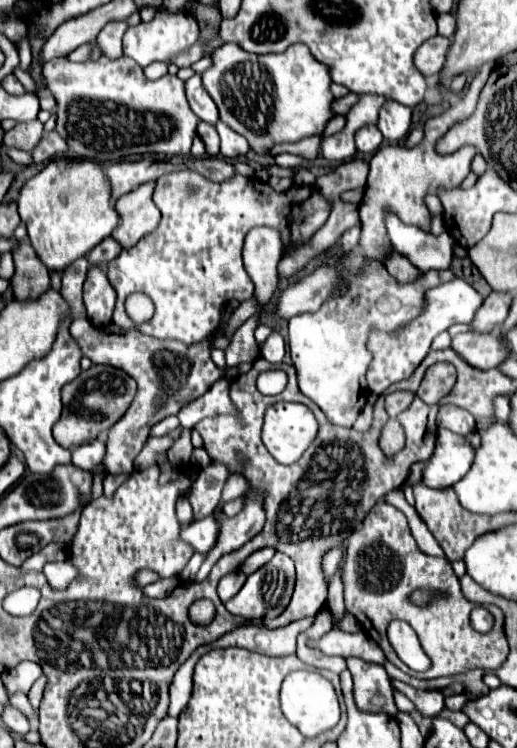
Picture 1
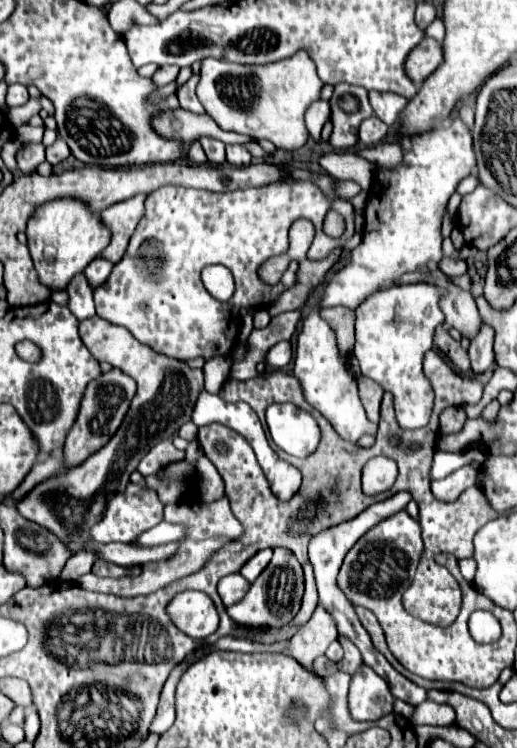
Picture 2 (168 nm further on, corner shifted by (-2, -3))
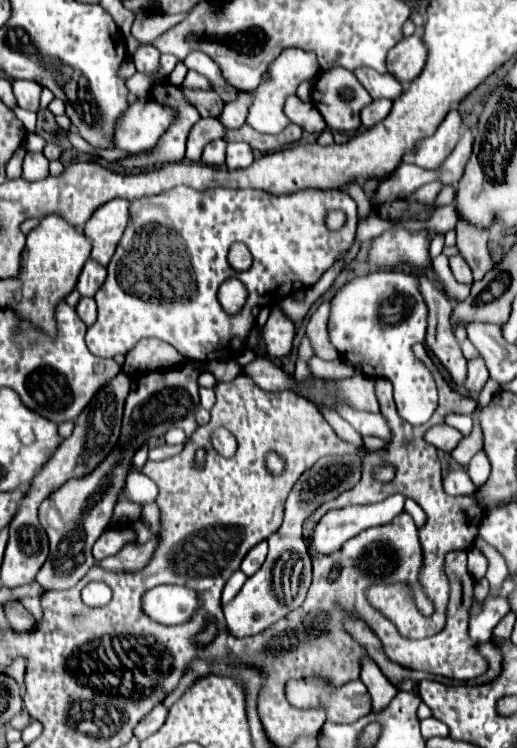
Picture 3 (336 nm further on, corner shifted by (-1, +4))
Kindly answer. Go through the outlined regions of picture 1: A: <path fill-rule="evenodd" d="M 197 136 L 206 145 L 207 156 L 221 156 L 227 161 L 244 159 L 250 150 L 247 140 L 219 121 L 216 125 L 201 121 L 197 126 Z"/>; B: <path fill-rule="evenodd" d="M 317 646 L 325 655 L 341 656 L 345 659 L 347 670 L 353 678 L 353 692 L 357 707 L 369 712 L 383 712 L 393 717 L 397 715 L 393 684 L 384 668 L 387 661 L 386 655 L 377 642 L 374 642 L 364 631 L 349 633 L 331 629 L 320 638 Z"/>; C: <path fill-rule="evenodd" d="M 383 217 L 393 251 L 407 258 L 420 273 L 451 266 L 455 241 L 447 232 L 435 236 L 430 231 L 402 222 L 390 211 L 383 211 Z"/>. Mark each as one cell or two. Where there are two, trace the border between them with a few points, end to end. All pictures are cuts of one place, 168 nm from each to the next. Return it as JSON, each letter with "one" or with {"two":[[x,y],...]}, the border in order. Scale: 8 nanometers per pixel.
{"A":{"two":[[215,125],[214,127],[219,139],[218,149],[220,155]]},"B":{"two":[[344,658],[351,655],[366,661],[379,663],[383,666]]},"C":"one"}

